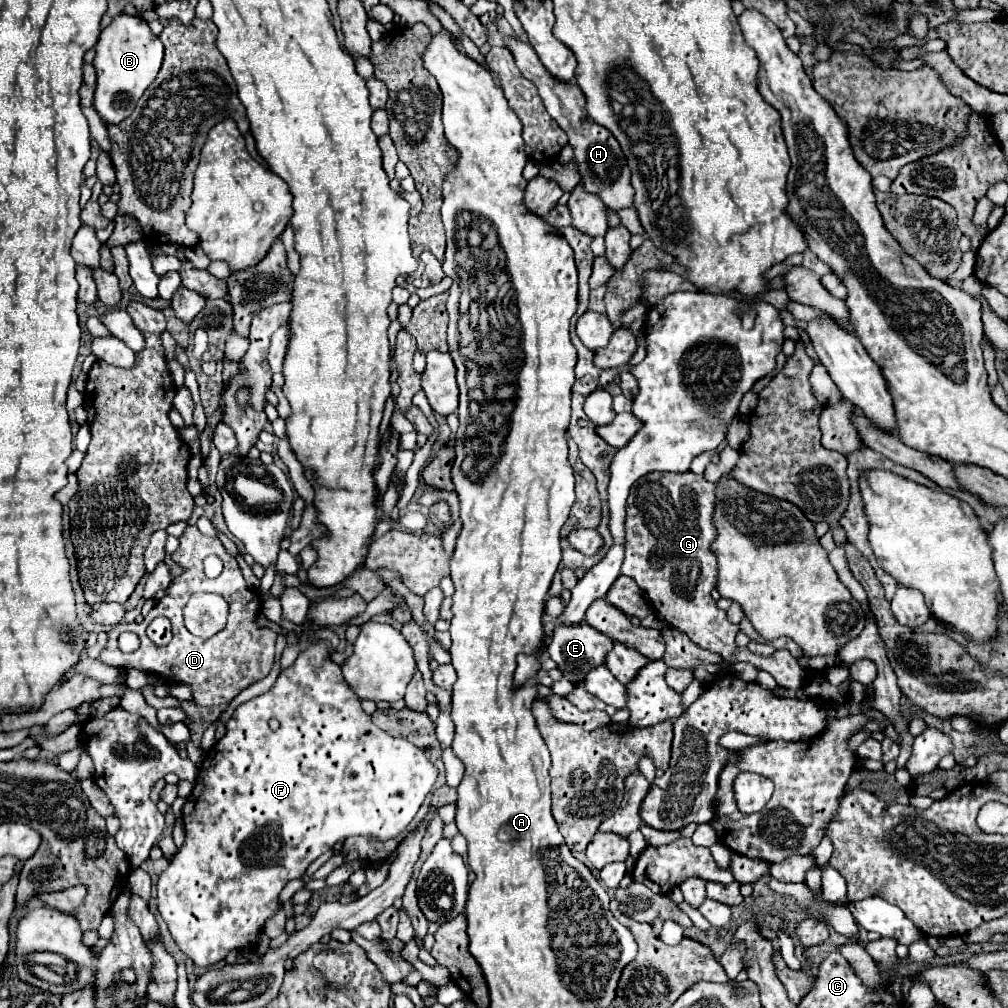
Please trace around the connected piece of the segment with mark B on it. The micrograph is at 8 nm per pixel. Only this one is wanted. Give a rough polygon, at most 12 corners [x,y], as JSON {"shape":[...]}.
{"shape":[[118,14],[94,46],[94,108],[132,114],[164,48],[140,16]]}

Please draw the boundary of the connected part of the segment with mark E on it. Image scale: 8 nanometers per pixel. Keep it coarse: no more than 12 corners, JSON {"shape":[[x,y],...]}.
{"shape":[[558,624],[548,654],[582,684],[612,640],[588,624]]}

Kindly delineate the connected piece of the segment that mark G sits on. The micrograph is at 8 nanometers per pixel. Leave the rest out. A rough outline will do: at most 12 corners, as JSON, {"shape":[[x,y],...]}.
{"shape":[[716,484],[630,488],[622,574],[700,648],[804,686],[788,650],[738,650],[716,606]]}

